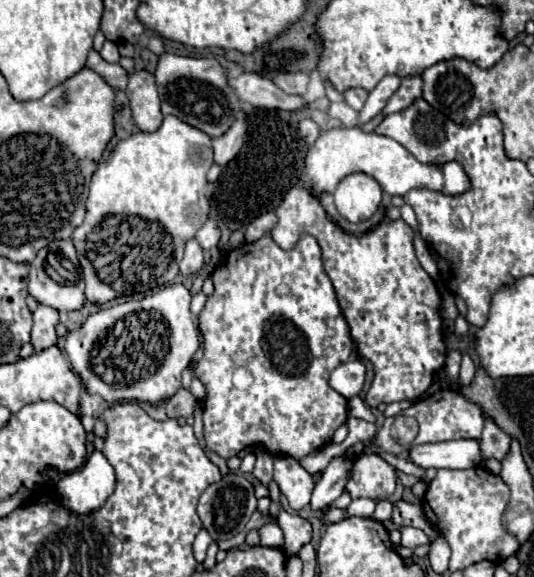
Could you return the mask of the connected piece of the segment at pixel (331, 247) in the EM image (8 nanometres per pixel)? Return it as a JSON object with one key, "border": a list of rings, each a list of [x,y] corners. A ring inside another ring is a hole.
{"border":[[[296,185],[288,191],[288,195],[282,199],[282,203],[276,209],[276,217],[278,217],[278,223],[270,235],[278,247],[292,249],[300,241],[300,235],[304,233],[316,237],[316,241],[320,243],[322,263],[324,263],[326,275],[330,277],[336,289],[336,297],[344,313],[344,319],[350,327],[352,339],[356,343],[358,357],[368,359],[374,365],[374,381],[366,393],[366,403],[370,407],[376,407],[378,403],[394,403],[394,401],[412,399],[424,393],[430,387],[436,371],[444,367],[446,343],[442,335],[440,295],[430,275],[420,267],[416,259],[414,243],[412,243],[414,231],[402,219],[396,219],[396,221],[384,219],[380,225],[376,225],[368,233],[350,235],[342,231],[334,221],[328,219],[320,201],[310,191],[304,191],[302,185]]]}

